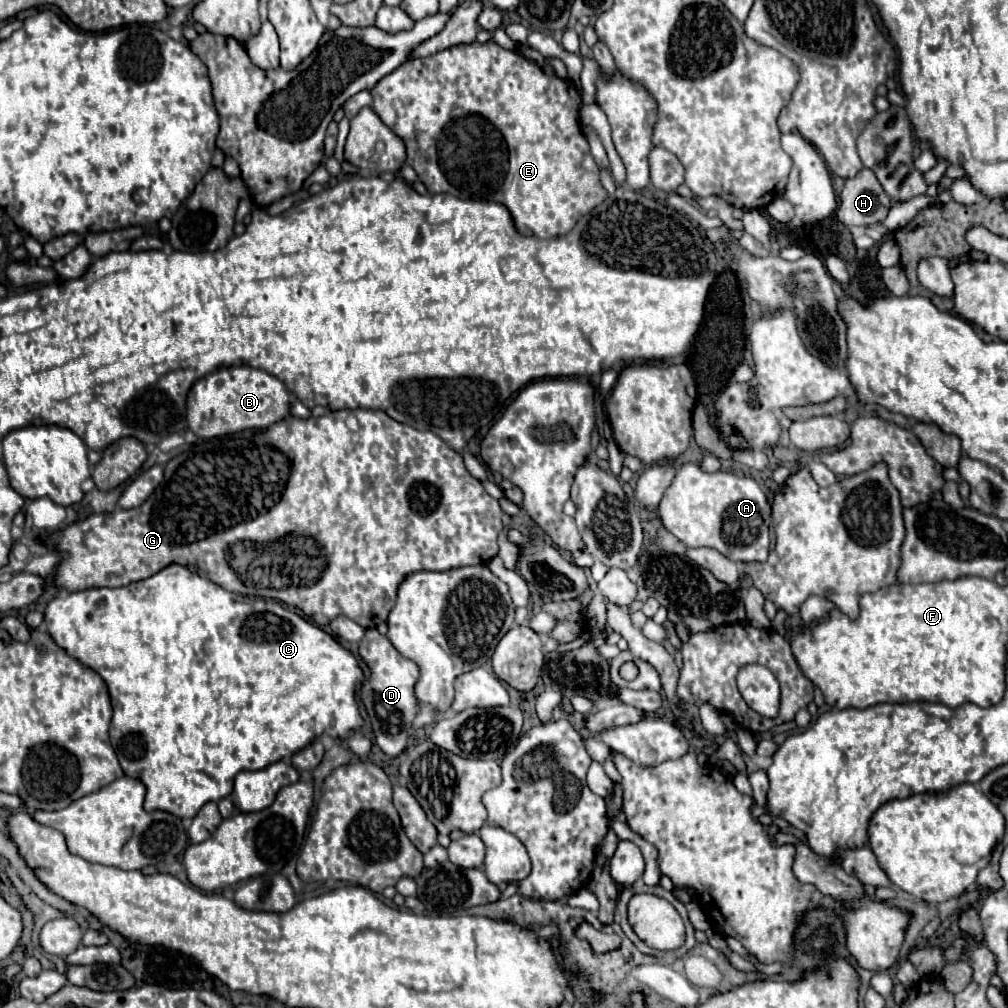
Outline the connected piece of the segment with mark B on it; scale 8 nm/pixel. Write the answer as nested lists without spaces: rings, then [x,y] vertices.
[[[249,366],[219,368],[193,384],[187,394],[187,424],[199,438],[213,438],[245,428],[267,428],[289,414],[289,392],[275,376]]]

